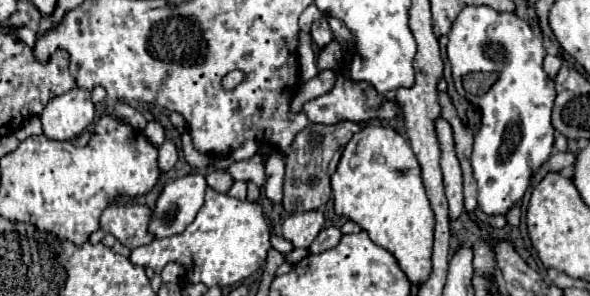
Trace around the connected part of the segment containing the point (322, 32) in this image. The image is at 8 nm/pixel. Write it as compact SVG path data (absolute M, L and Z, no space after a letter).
M326 19L314 21L314 23L312 23L312 29L310 29L310 35L312 35L312 41L314 41L320 49L326 47L326 45L332 41L332 31L330 31Z

